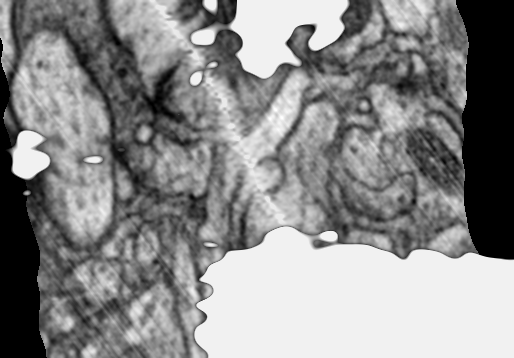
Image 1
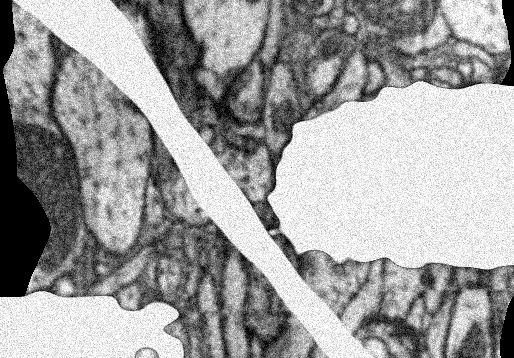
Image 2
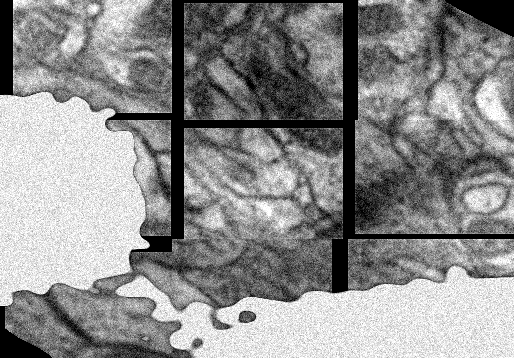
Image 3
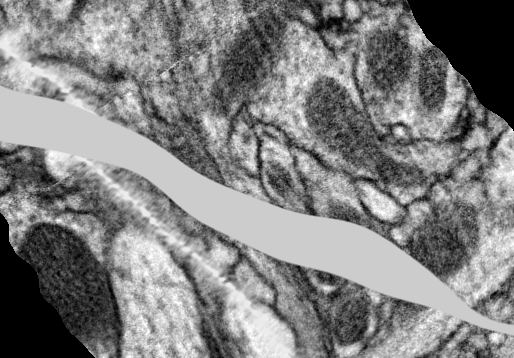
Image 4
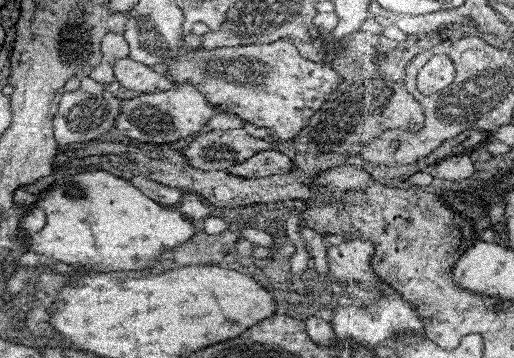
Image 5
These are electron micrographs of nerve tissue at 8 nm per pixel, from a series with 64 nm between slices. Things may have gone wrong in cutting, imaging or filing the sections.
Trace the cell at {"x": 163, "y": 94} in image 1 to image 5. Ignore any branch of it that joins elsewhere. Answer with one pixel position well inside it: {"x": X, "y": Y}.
{"x": 168, "y": 196}

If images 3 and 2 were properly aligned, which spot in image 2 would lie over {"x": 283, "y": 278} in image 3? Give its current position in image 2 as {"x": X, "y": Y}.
{"x": 197, "y": 270}

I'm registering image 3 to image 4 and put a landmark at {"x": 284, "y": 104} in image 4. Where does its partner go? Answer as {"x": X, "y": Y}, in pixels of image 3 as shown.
{"x": 327, "y": 174}

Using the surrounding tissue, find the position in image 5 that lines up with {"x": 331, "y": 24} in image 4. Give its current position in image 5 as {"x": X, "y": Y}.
{"x": 321, "y": 46}

